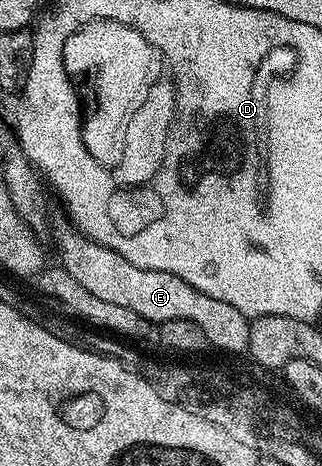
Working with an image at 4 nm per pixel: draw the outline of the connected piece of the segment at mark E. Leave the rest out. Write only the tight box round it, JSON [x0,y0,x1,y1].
[53,221,251,355]

